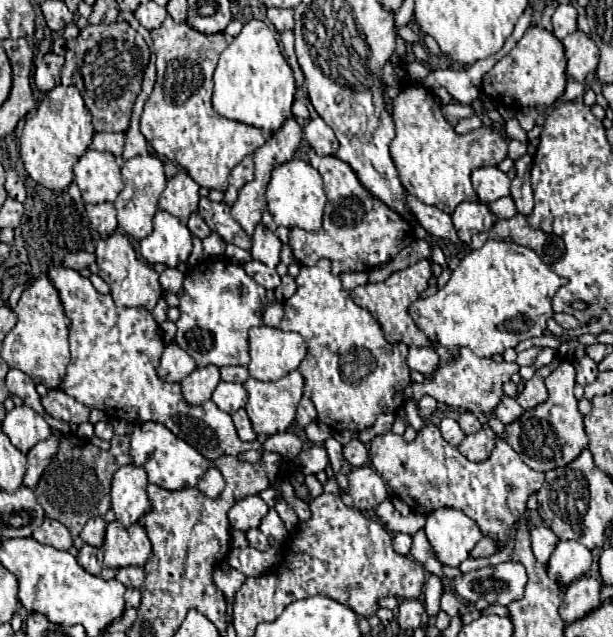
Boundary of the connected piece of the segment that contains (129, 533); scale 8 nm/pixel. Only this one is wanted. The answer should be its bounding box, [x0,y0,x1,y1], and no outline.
[104,520,152,568]

